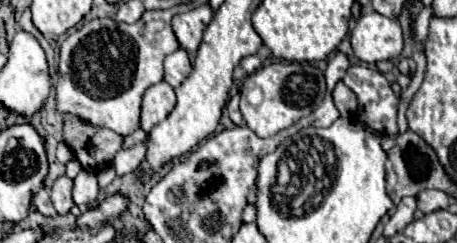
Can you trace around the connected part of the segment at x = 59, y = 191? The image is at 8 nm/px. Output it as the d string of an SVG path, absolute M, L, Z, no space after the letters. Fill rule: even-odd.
M60 176L60 178L54 182L52 190L50 190L52 204L54 204L54 208L56 208L56 212L58 212L60 216L70 214L70 208L74 206L74 202L72 202L72 186L74 186L74 182L72 182L70 178Z

